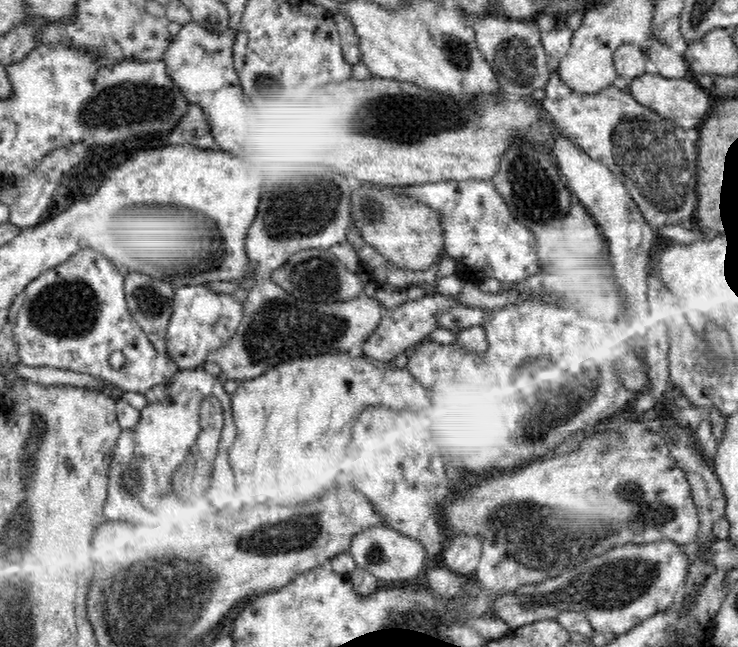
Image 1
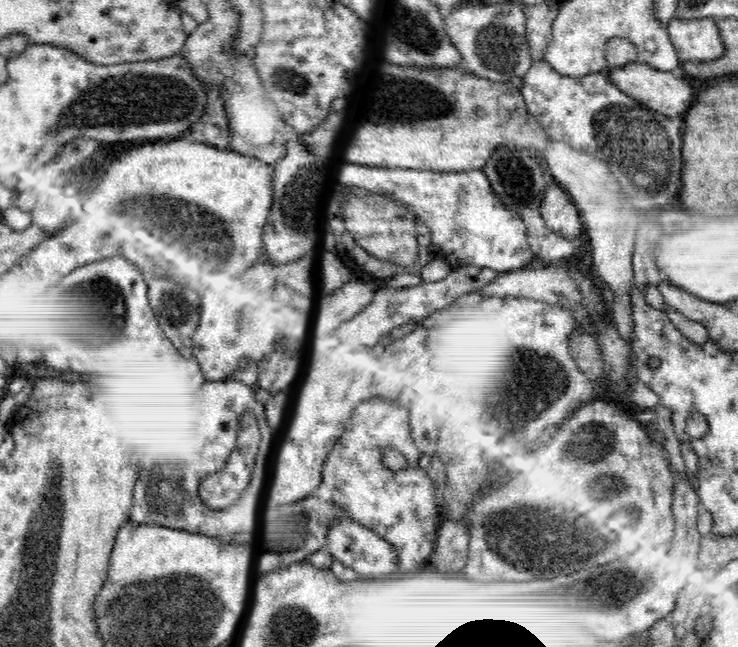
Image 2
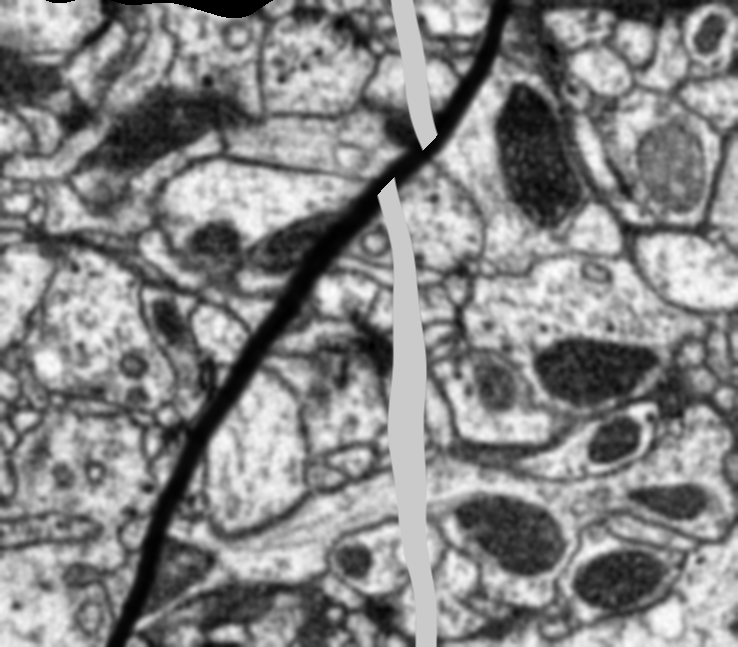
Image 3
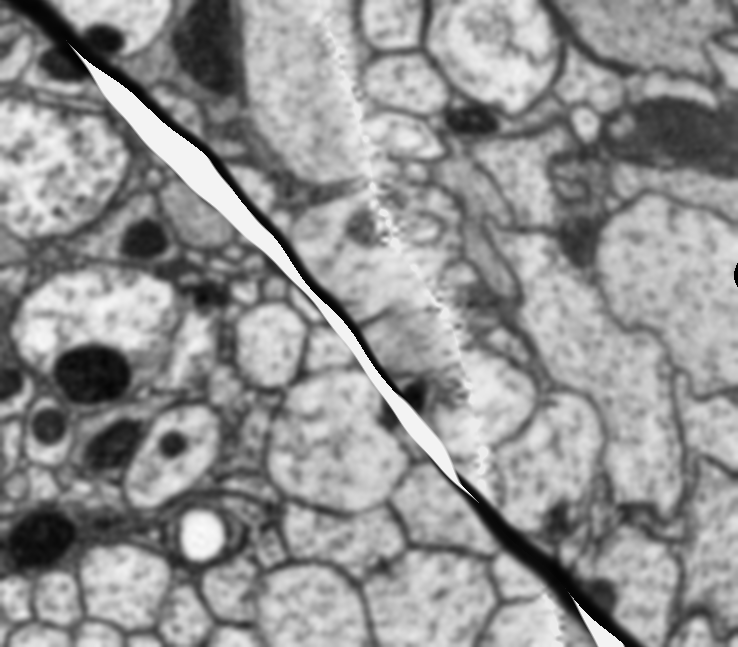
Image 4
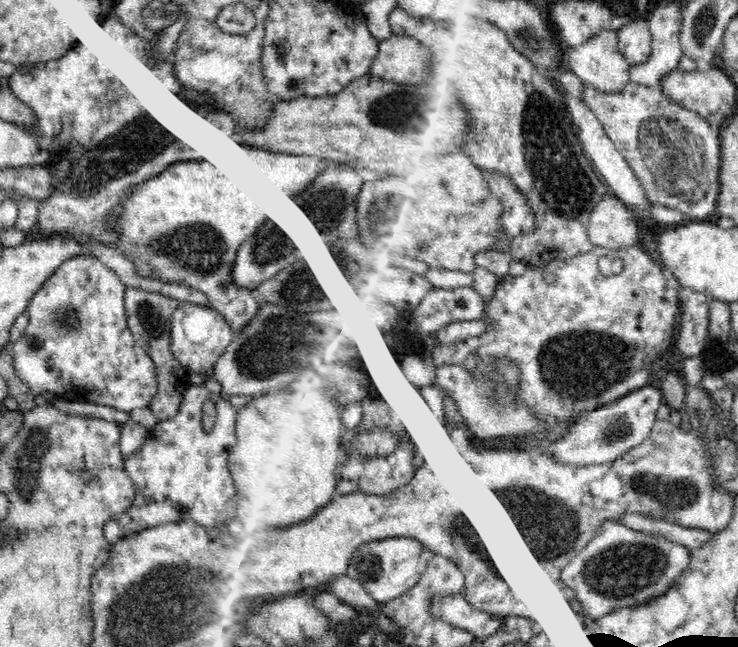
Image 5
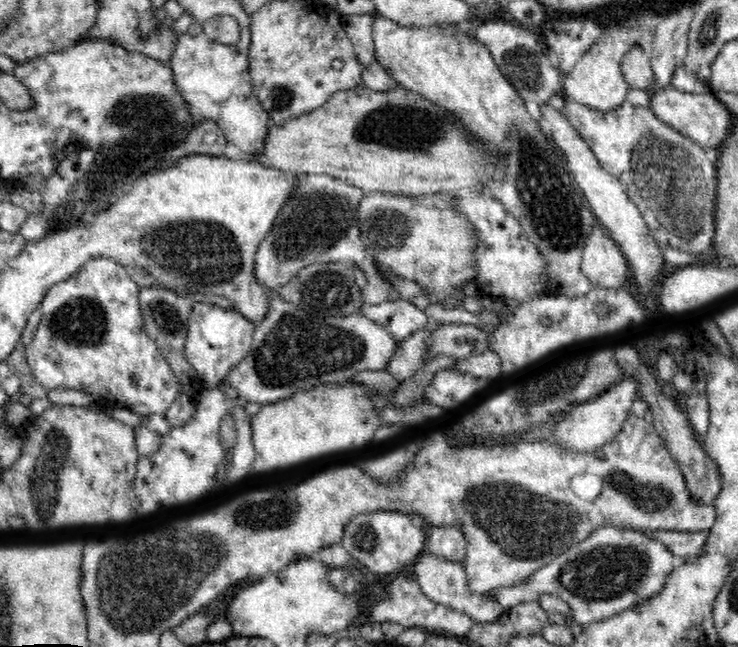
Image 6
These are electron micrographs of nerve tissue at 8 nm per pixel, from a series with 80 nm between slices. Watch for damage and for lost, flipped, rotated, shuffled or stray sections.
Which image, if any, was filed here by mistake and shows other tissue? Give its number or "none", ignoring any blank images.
4

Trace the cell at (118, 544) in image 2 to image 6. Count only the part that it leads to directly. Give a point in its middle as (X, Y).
(156, 551)

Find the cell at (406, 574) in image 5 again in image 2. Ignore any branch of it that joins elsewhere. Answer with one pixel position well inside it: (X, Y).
(372, 558)

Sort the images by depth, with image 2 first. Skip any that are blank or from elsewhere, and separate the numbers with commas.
2, 1, 6, 5, 3

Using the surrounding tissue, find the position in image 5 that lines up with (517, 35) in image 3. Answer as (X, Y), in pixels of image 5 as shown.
(533, 33)

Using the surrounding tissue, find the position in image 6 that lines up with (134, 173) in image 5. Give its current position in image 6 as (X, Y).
(149, 169)

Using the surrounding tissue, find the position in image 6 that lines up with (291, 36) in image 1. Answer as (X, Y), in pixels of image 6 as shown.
(301, 41)

